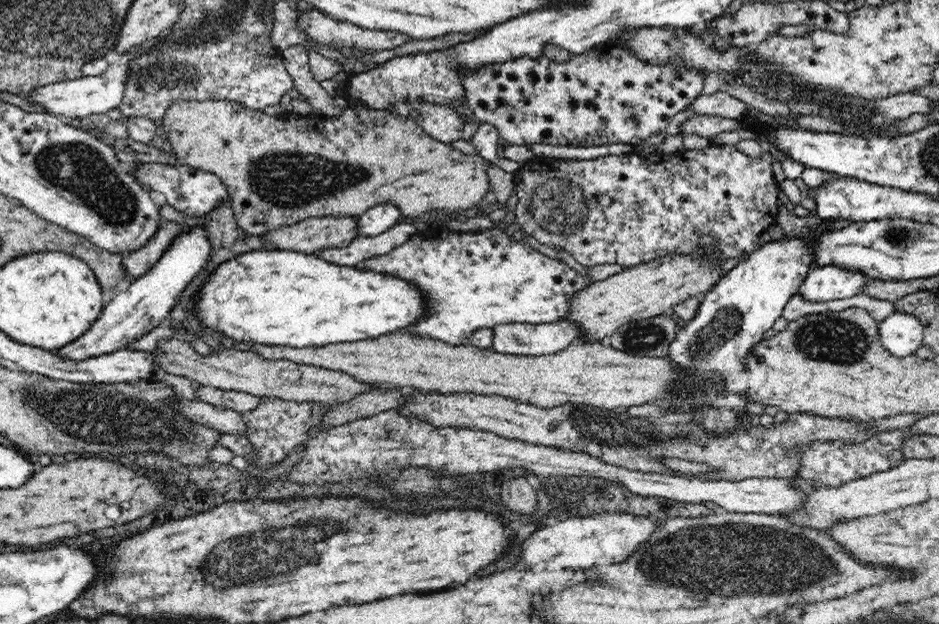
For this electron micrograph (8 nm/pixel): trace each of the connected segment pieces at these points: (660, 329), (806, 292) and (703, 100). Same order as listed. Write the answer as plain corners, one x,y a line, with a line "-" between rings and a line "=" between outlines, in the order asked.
670,313
658,315
649,319
632,321
617,328
614,334
611,334
606,341
616,350
625,352
632,356
641,357
668,357
670,352
670,344
674,342
676,334
678,334
678,322
675,322
=
840,266
813,267
800,285
798,293
810,301
831,301
862,293
871,282
866,274
=
720,90
711,95
700,94
684,110
690,110
698,115
735,118
740,121
742,116
750,112
750,108
742,100
731,96
725,90

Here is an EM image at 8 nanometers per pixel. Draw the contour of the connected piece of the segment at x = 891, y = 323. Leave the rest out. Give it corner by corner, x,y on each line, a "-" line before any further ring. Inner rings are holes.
895,311
878,322
883,347
898,358
914,355
923,346
923,326
916,316

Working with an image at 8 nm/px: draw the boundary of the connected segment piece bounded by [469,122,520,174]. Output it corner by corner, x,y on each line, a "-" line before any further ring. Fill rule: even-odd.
483,122
480,123
478,131
476,131
476,134
472,136
472,140
469,142
470,146
474,147
474,150
476,150
480,157
484,157
486,160
497,165
504,172
516,174
518,171
519,163
500,156
500,134
494,126
484,124

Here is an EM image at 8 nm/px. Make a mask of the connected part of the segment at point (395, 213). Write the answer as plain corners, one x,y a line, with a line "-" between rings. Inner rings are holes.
384,202
378,206
370,208
358,218
358,235
378,236
387,231
392,226
403,221
403,216
396,204

